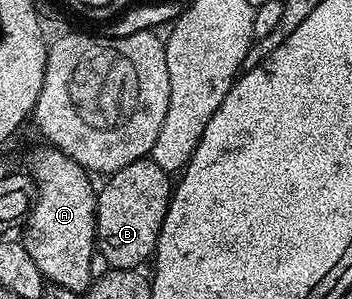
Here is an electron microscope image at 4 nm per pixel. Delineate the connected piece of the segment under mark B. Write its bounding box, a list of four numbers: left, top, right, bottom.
[96,158,173,268]

